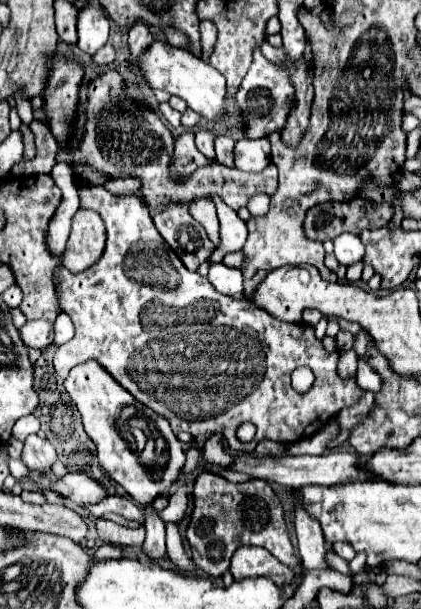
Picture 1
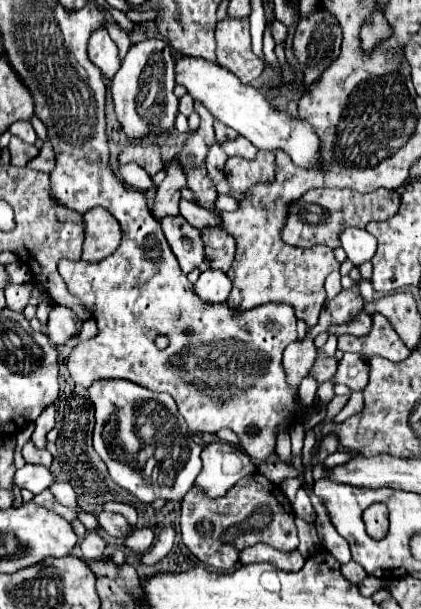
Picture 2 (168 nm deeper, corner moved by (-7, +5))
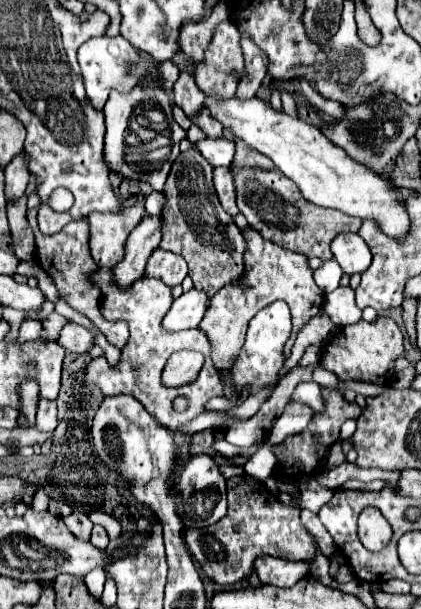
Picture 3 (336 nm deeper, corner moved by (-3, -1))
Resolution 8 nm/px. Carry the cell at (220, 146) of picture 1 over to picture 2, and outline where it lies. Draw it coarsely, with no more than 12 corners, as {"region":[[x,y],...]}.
{"region":[[214,120],[216,140],[228,140],[238,136],[232,128]]}

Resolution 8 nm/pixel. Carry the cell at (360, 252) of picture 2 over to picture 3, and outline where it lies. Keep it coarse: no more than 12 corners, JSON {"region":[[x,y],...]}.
{"region":[[338,234],[332,254],[346,274],[362,274],[372,262],[358,234]]}

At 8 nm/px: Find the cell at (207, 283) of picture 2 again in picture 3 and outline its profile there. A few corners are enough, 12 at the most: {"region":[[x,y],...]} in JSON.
{"region":[[192,288],[174,300],[164,328],[174,332],[198,328],[208,294]]}

